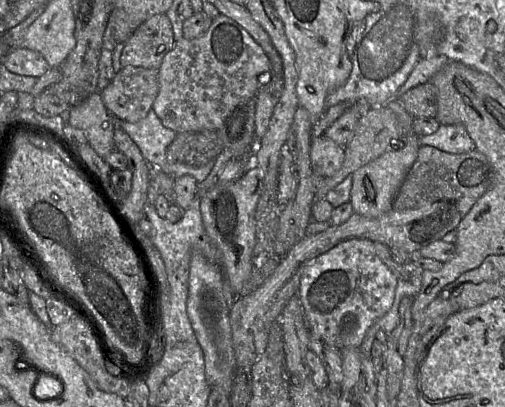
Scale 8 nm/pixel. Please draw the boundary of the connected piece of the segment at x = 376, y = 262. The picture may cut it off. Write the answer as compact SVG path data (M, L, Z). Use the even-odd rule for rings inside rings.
M369 239L345 240L309 261L301 270L297 296L310 337L340 350L360 347L368 329L392 306L397 282Z

